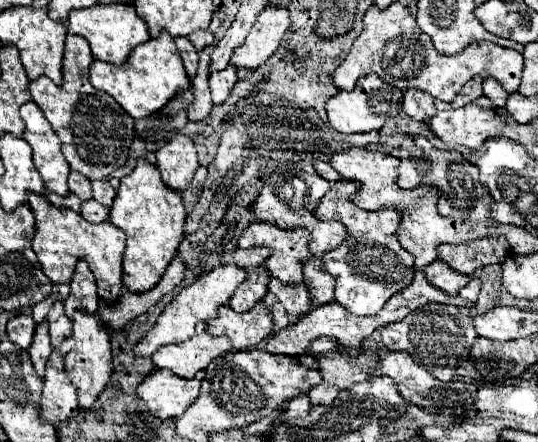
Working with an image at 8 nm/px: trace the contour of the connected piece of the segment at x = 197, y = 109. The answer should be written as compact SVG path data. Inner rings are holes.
M208 46L200 52L200 66L198 66L198 76L192 80L194 86L194 100L188 106L188 120L190 122L200 122L204 120L210 110L212 110L212 100L210 100L210 92L208 92L208 56L212 52L214 46Z

